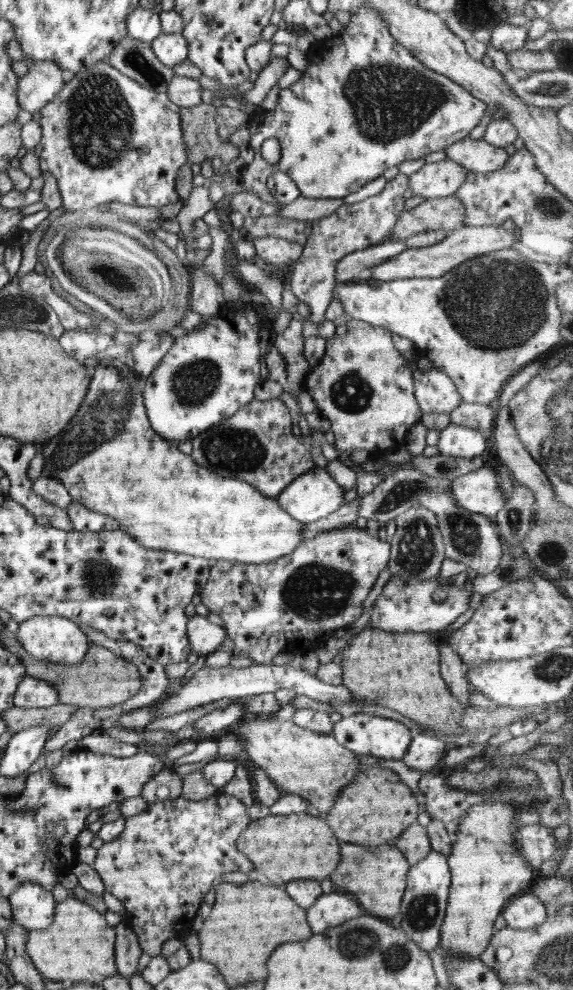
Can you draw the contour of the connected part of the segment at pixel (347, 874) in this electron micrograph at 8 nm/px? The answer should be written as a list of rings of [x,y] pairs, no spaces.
[[[344,842],[340,844],[340,864],[330,874],[332,892],[347,894],[358,902],[364,913],[390,921],[400,913],[408,870],[408,860],[395,845],[382,844],[364,848]]]

